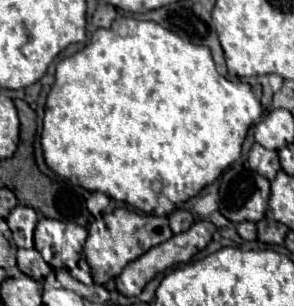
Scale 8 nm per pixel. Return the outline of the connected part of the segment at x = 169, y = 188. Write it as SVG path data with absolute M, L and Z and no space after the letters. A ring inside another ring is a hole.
M118 16L110 28L98 28L90 42L76 52L74 56L62 60L56 66L56 82L46 98L46 110L44 110L44 128L42 128L42 152L44 152L44 160L50 166L50 170L54 170L58 176L72 180L74 184L92 190L92 192L104 192L108 198L114 198L118 202L126 202L142 212L152 212L158 196L164 194L168 200L172 200L174 204L186 202L194 196L200 194L202 188L206 188L208 184L212 184L232 162L236 162L240 158L242 152L242 142L244 136L250 128L252 122L258 120L258 116L262 114L262 106L260 106L260 98L262 98L262 86L260 84L246 84L246 82L230 82L224 76L218 74L212 54L206 46L196 46L190 44L186 40L182 40L178 34L174 34L168 28L162 28L158 22L154 20L138 20L134 17Z

